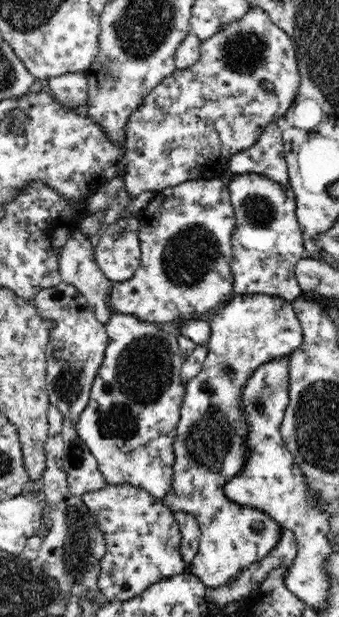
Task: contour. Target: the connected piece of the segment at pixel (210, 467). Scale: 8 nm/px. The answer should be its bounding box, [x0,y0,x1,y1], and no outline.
[162,294,302,588]

